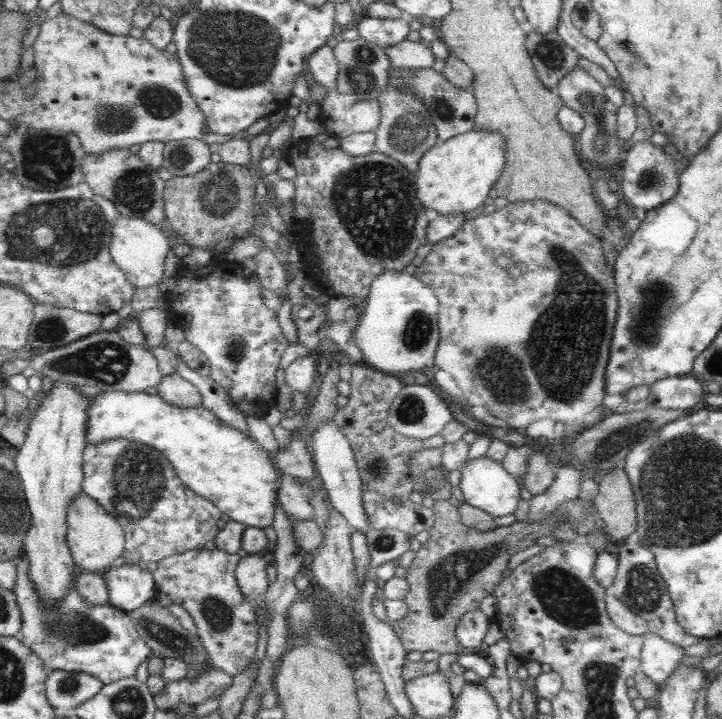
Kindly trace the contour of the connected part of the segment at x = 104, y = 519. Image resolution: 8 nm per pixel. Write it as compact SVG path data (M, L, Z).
M84 490L68 508L68 542L69 549L80 570L104 574L113 560L125 554L126 537L124 527L117 519L105 510L101 503L91 498Z

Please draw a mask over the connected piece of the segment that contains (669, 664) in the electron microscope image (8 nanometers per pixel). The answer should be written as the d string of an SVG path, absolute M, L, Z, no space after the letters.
M649 630L641 637L643 639L640 650L640 671L656 685L662 686L687 651L681 646L665 642Z

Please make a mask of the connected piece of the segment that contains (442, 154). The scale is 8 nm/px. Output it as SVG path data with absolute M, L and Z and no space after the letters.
M475 129L439 142L429 149L420 160L420 169L417 172L416 180L417 194L425 208L435 210L437 213L457 215L471 212L477 206L481 206L483 200L487 198L487 194L492 194L489 186L493 186L503 172L507 162L505 150L507 150L507 146L504 146L504 138L498 132Z

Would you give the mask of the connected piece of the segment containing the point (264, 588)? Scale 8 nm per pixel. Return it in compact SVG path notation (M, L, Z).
M247 554L240 560L236 568L236 577L240 589L244 591L245 598L249 601L263 597L268 592L271 582L267 576L269 562L262 554Z

